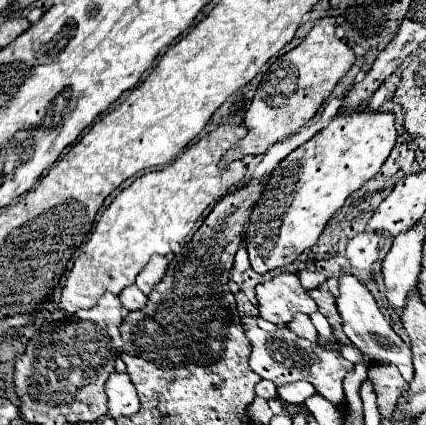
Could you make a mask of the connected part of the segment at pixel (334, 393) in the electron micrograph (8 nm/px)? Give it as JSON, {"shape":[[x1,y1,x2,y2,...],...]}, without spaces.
{"shape":[[253,326,253,328,245,330,245,336,249,338,249,344,251,344,249,366,251,366,251,370,255,374,259,374,261,378,271,380,275,386,285,386,285,384,295,382,295,380,307,380,307,382,311,382,317,388,317,392,325,400,329,400,331,404,341,408,341,402,345,402,341,382,343,382,345,374,349,374,355,368,355,364,347,362,339,352,321,348,317,342,309,342,309,340,303,340,303,338,297,338,287,328,281,330,281,332,269,334,269,332]]}

